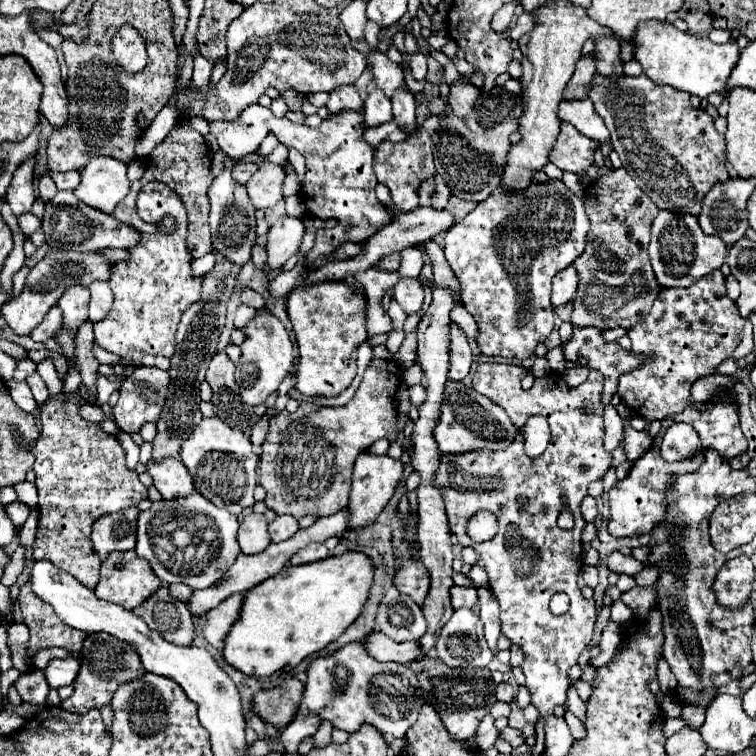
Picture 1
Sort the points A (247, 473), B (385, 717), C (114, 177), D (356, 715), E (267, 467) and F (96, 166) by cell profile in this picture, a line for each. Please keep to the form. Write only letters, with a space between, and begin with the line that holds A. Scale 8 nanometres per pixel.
A
B D
C F
E

